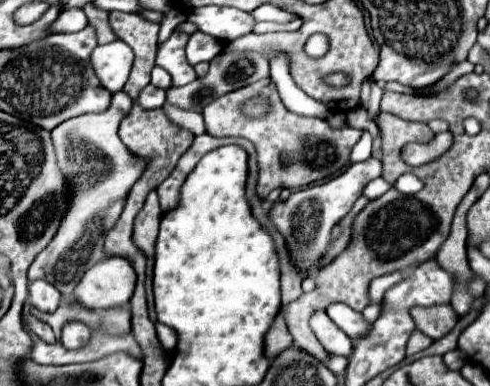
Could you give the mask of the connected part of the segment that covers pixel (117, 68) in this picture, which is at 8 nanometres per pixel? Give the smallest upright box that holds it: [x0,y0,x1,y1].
[92,41,134,93]

